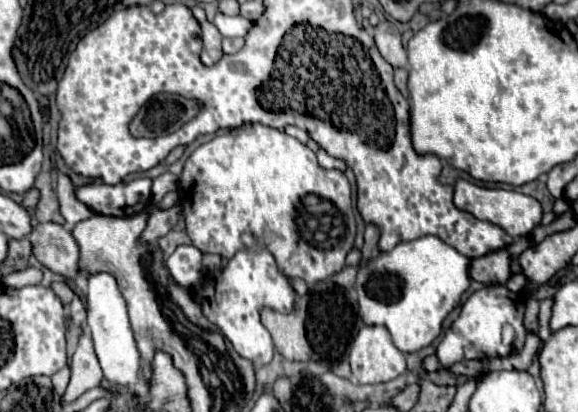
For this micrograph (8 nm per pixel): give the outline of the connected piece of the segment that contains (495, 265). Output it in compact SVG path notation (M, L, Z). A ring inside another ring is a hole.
M503 248L471 260L471 278L483 284L505 284L509 276L509 266L515 258Z

